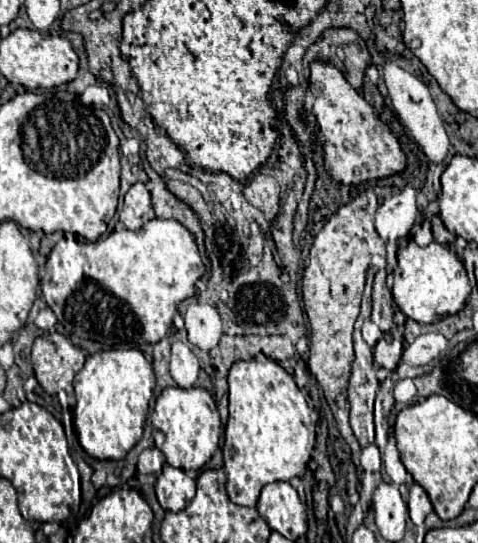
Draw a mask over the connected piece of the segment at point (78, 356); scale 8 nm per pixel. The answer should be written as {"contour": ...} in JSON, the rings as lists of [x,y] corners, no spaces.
{"contour":[[[45,333],[35,339],[33,349],[31,349],[31,363],[33,363],[34,375],[39,381],[39,385],[49,393],[55,395],[61,403],[62,413],[73,409],[75,405],[75,393],[73,393],[73,375],[83,367],[85,354],[83,350],[75,346],[68,337],[63,337],[59,333]]]}

